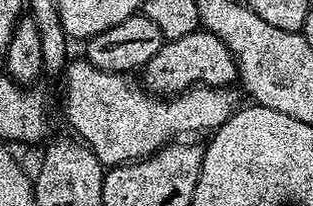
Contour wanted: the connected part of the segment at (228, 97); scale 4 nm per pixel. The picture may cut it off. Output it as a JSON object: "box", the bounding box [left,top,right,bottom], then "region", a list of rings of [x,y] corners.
{"box":[63,58,237,168],"region":[[[86,58],[68,62],[65,68],[67,80],[63,83],[63,107],[67,110],[67,123],[74,134],[86,143],[104,168],[119,167],[122,163],[138,163],[160,151],[168,143],[180,137],[191,137],[194,131],[214,132],[237,109],[234,90],[231,87],[191,87],[170,97],[156,97],[143,86],[138,78],[117,71],[102,71]]]}

